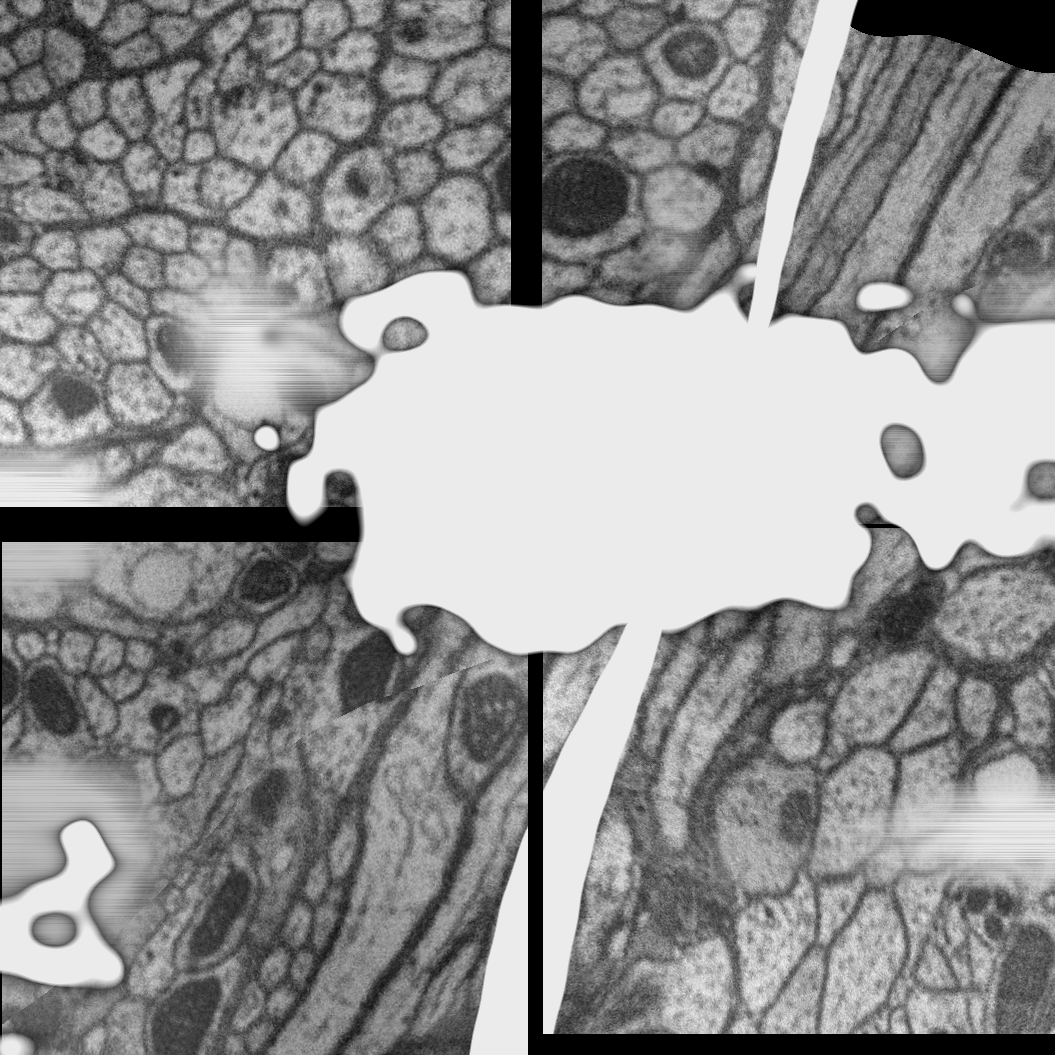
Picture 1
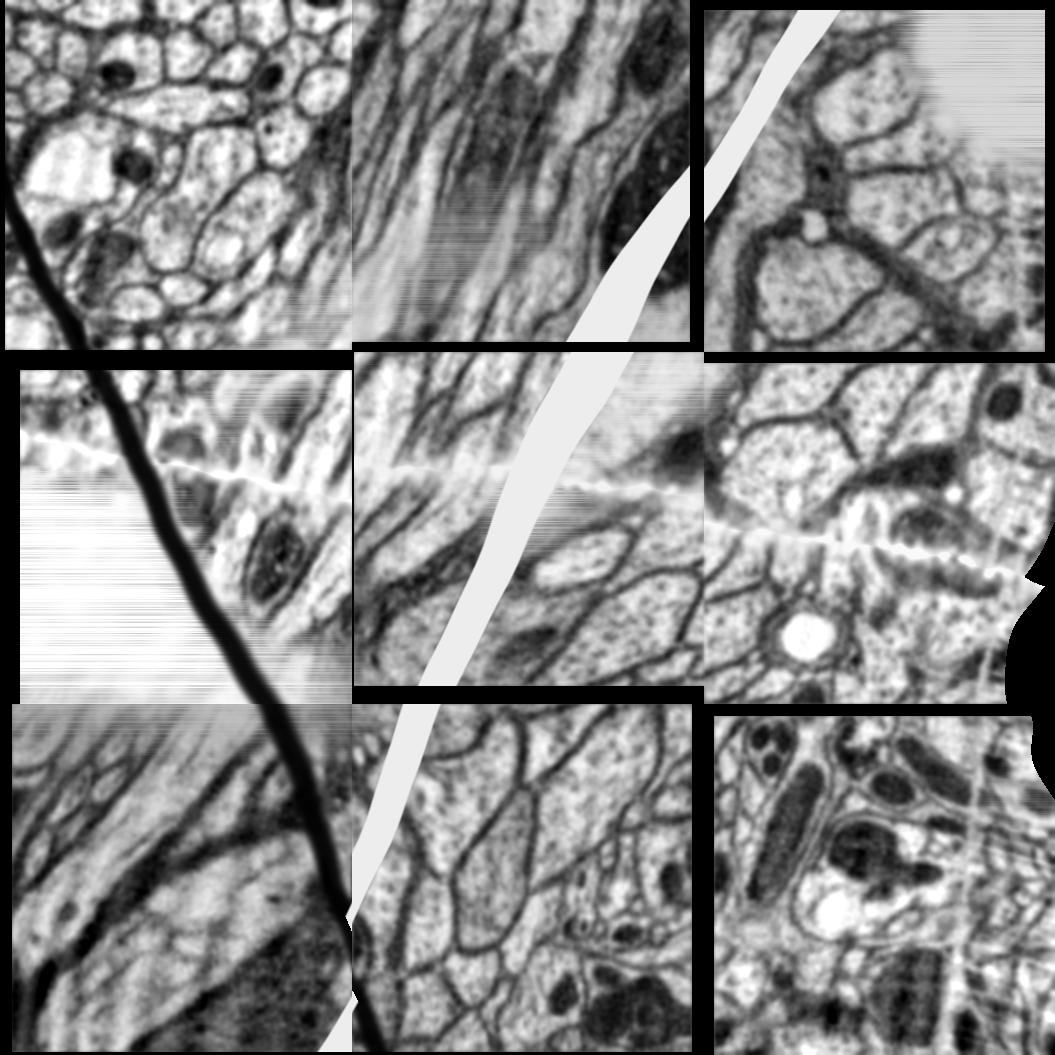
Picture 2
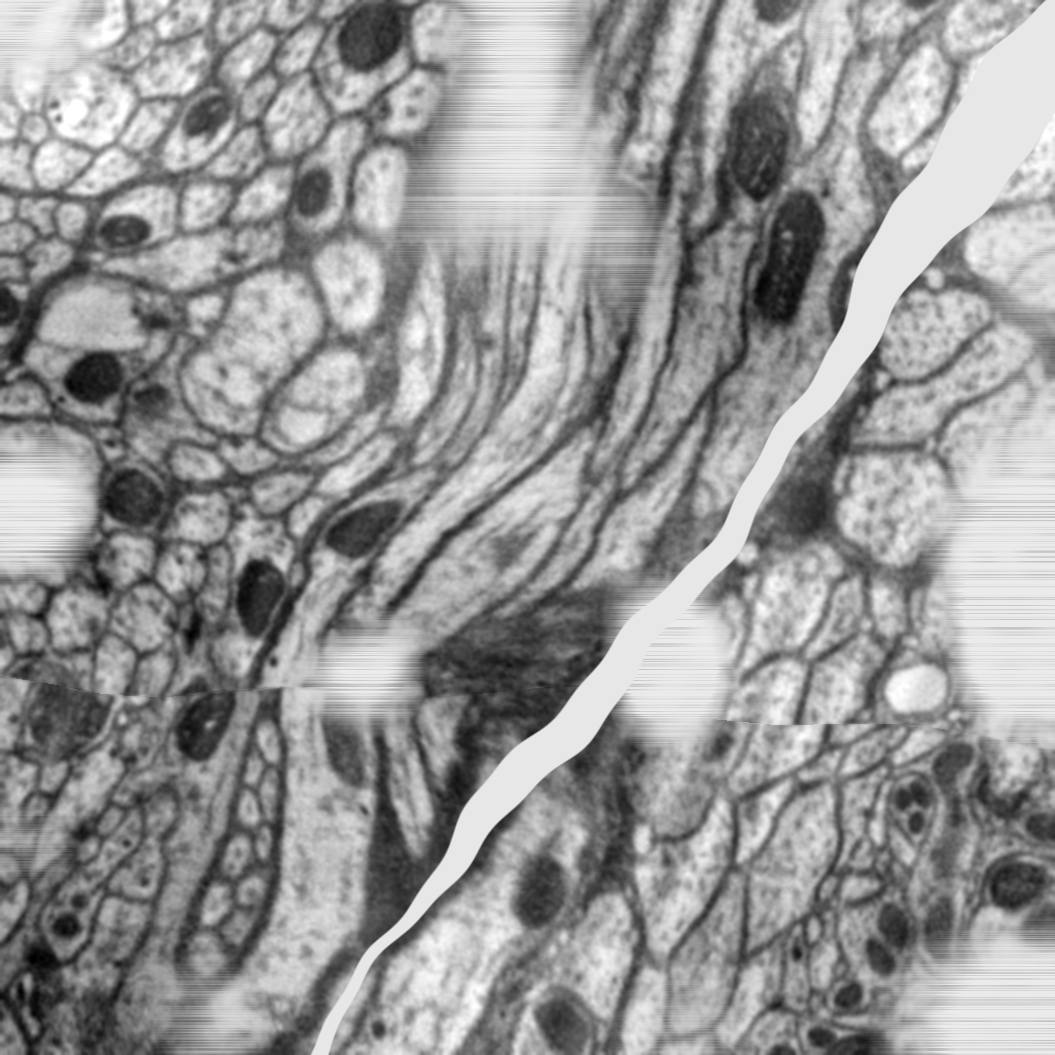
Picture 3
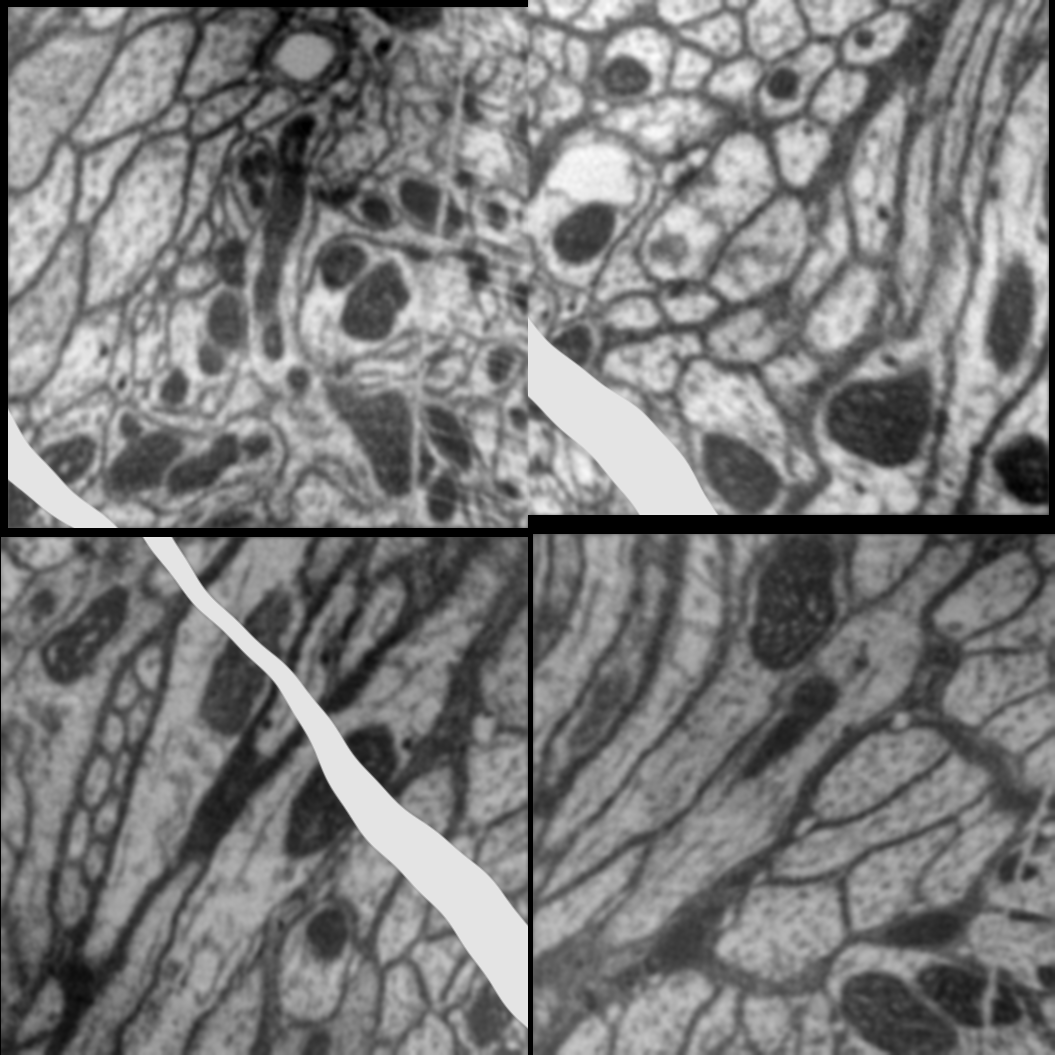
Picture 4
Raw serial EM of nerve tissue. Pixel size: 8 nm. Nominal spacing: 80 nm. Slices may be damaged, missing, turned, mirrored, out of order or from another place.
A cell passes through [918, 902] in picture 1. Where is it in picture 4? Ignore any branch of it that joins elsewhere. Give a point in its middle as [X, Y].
[209, 157]

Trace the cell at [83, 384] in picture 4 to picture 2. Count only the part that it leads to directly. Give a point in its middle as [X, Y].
[540, 916]

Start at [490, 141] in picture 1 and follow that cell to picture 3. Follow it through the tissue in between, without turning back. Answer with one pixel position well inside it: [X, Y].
[297, 50]

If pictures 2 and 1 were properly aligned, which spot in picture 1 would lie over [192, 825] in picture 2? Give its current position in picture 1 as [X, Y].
[372, 1026]

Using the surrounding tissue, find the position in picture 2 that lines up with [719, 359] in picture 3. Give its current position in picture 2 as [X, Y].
[560, 286]

